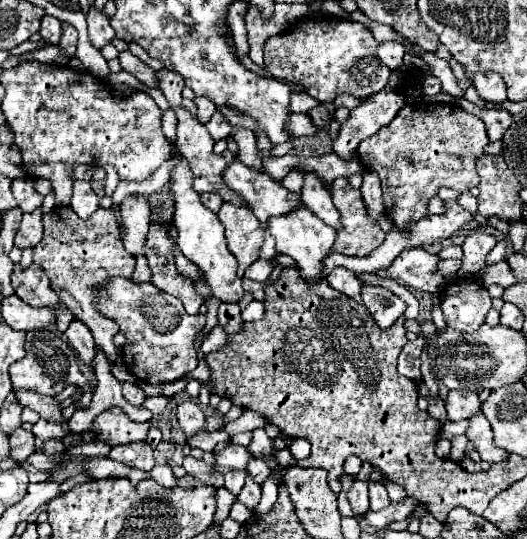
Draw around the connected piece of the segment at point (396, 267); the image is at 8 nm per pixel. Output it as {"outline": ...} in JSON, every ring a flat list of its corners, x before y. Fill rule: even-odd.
{"outline":[[410,248,402,252,390,268,376,272,380,278,400,278,414,290,424,292,440,292,444,286,444,278,438,274,440,258,428,254,424,248]]}

